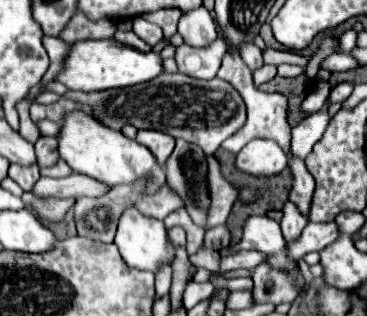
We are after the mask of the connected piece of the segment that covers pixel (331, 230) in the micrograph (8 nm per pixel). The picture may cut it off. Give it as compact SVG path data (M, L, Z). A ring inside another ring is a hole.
M308 222L302 234L298 236L298 240L286 242L286 252L290 252L294 260L300 260L308 252L318 252L326 248L336 238L338 238L338 226L334 222L328 222L328 224Z

